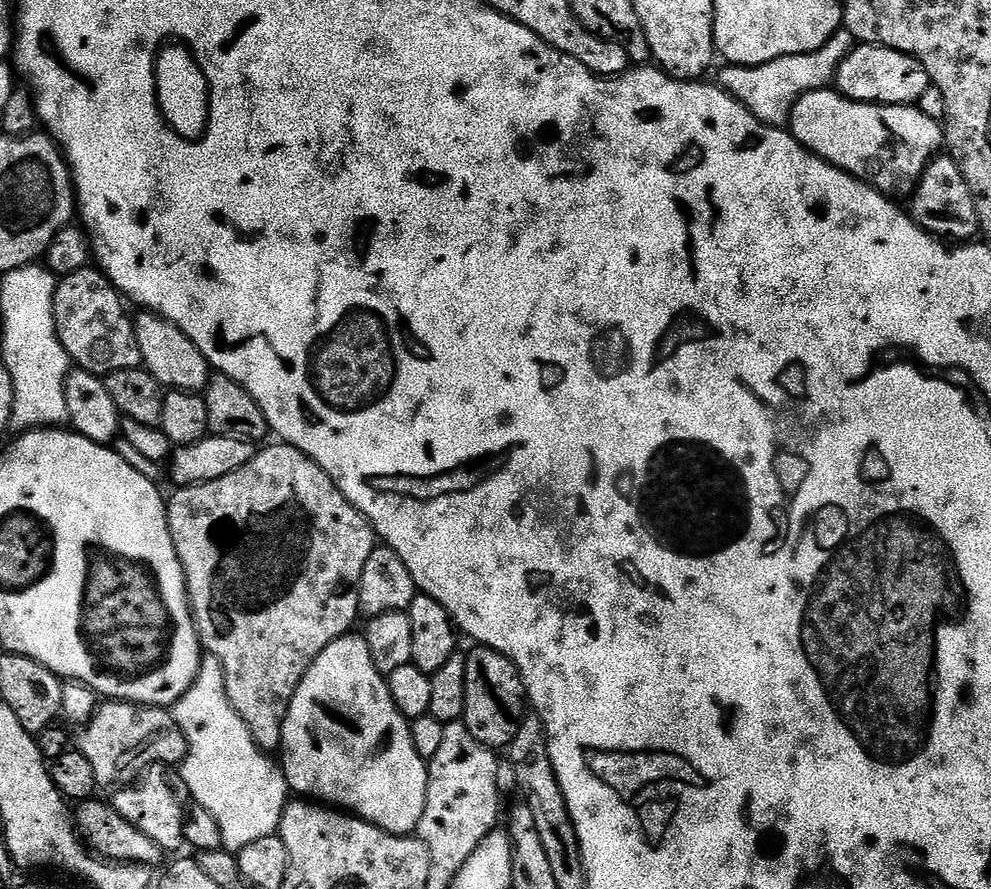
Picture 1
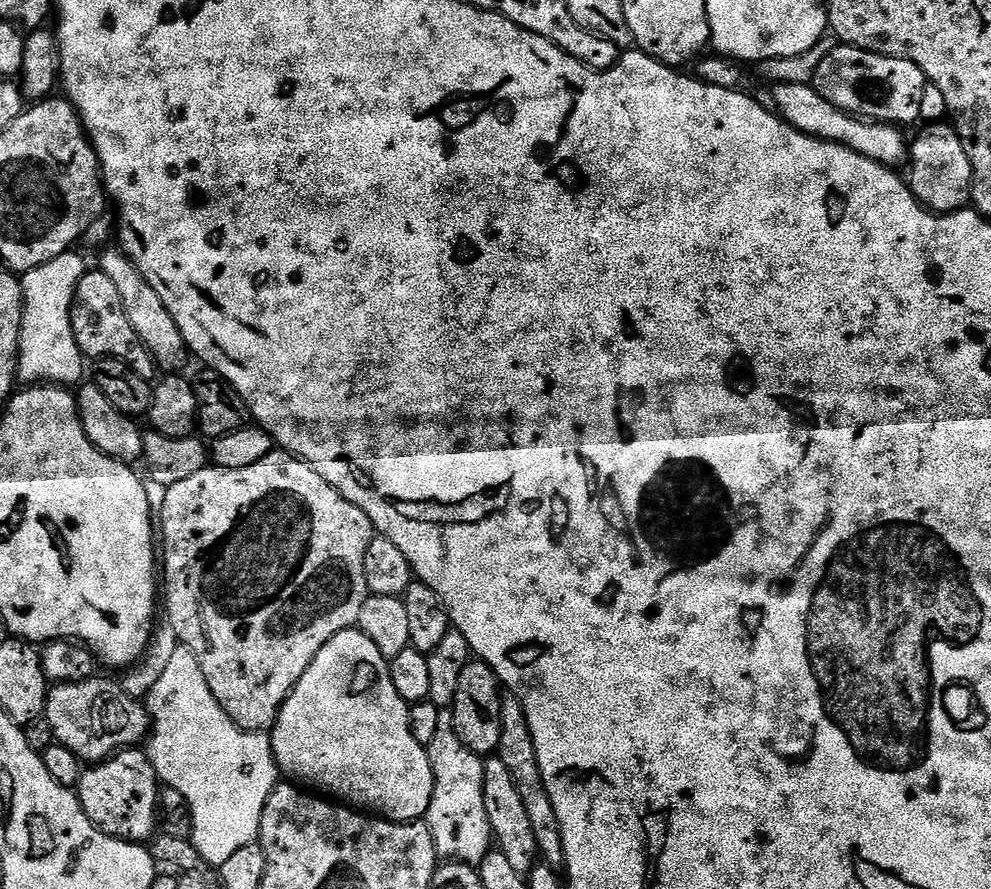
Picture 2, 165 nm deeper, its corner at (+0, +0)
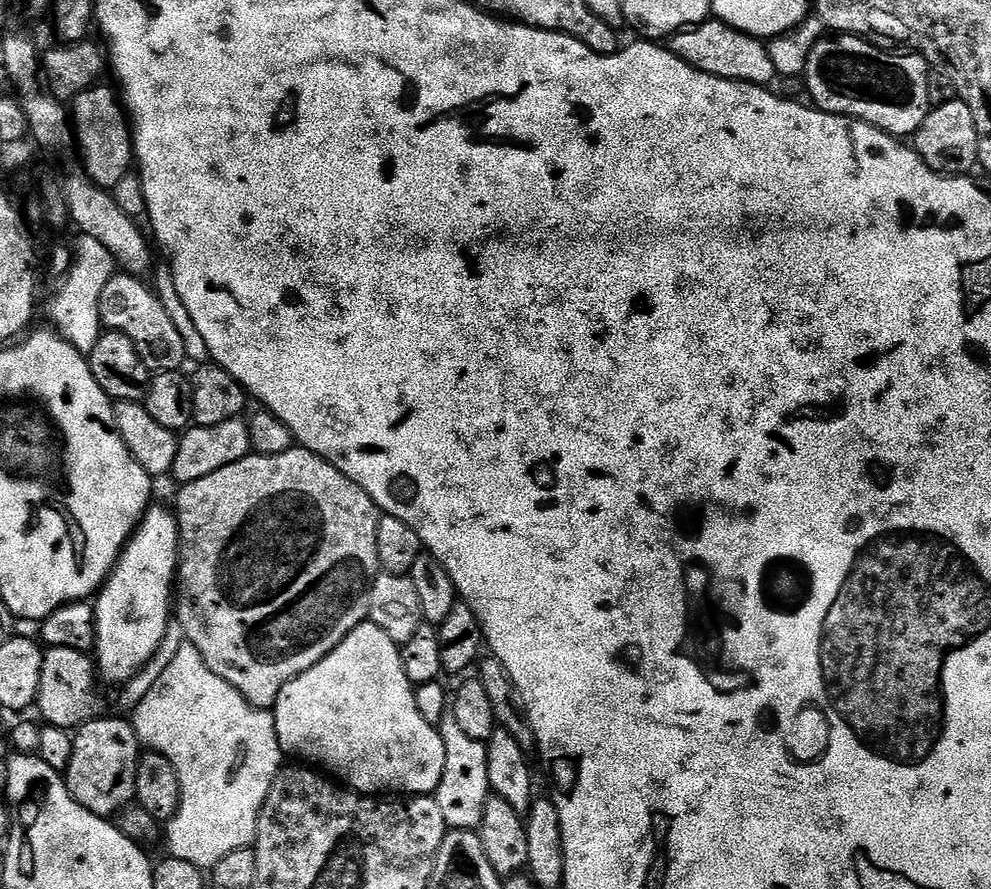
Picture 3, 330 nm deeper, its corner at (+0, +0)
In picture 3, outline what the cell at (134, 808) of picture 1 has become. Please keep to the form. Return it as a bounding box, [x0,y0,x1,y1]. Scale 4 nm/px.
[66,718,142,818]

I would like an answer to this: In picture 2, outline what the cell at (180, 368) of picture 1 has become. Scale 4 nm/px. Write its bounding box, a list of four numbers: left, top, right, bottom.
[98,249,190,374]

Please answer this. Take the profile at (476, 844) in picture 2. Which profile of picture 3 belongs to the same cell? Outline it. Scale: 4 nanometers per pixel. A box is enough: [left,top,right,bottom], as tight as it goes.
[434,722,490,830]

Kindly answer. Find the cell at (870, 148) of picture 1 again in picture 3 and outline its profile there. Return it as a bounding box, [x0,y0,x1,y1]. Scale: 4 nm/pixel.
[670,22,772,82]

